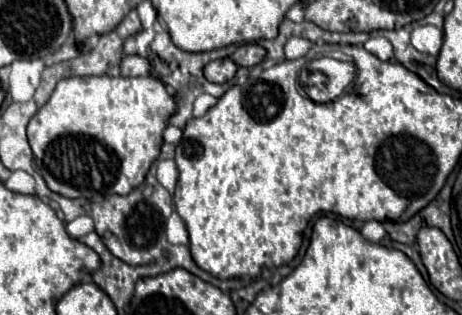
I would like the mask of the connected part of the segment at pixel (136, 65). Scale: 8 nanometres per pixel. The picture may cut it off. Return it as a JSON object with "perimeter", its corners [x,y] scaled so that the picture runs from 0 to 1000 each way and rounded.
{"perimeter":[[[271,175],[262,187],[262,206],[258,206],[266,244],[297,244],[297,238],[323,238],[327,225],[327,206],[318,187],[301,181],[301,175]]]}

